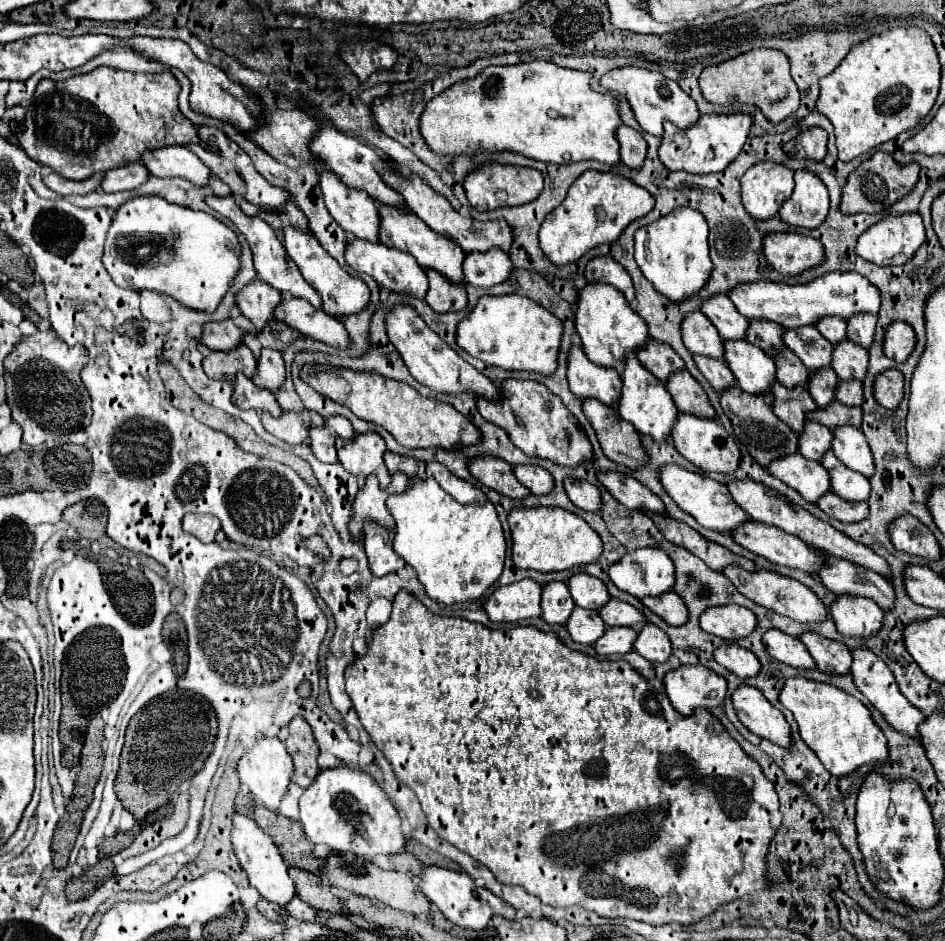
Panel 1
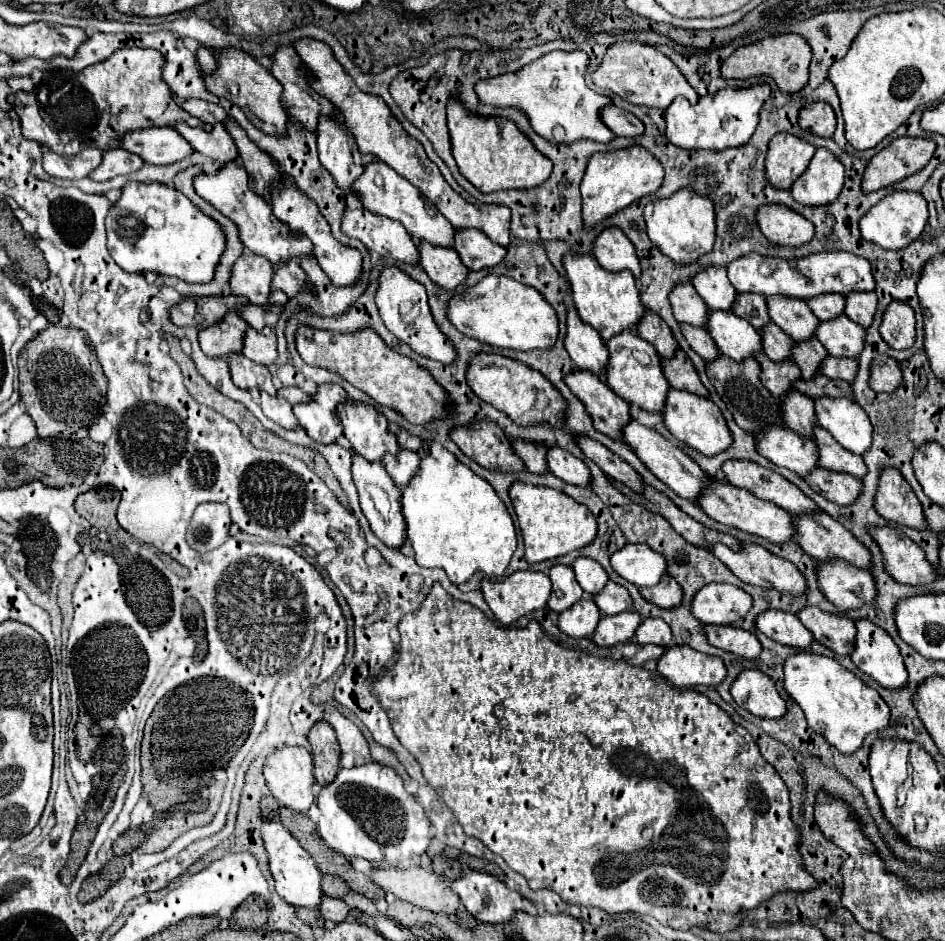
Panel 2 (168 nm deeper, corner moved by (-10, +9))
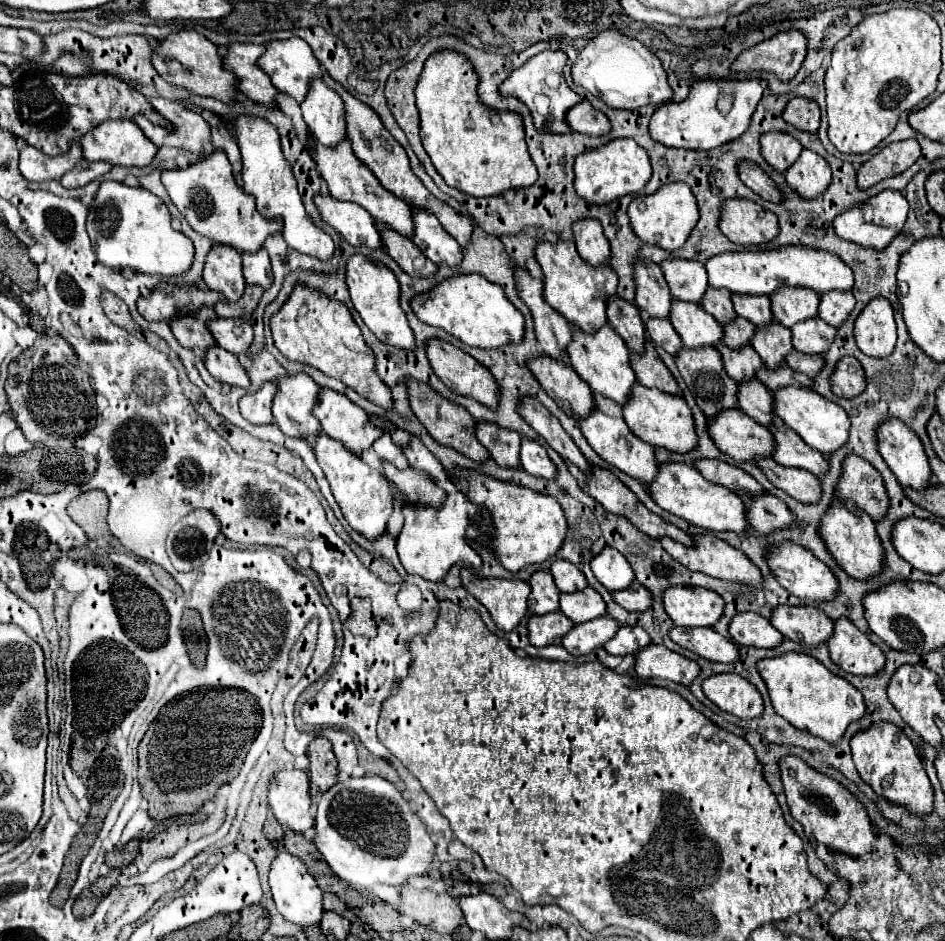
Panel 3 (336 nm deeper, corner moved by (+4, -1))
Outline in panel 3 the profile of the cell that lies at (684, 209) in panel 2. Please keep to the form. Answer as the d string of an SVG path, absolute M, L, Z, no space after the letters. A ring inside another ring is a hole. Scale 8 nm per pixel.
M672 182L664 188L658 188L654 194L640 196L630 202L628 216L634 232L648 244L656 244L664 250L676 250L680 248L686 238L690 236L694 224L698 222L698 208L694 194L690 192L690 186L684 182Z

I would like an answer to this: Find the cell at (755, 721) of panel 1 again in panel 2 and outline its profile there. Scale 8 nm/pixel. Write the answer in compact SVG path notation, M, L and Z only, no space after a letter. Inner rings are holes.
M742 670L734 680L730 694L738 706L760 718L780 718L788 710L776 690L776 684L758 670Z

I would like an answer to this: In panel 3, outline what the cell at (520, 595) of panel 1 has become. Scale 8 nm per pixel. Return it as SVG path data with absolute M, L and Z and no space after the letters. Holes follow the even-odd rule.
M462 568L462 586L480 600L500 630L514 630L528 612L530 584L524 580L480 578L468 568Z

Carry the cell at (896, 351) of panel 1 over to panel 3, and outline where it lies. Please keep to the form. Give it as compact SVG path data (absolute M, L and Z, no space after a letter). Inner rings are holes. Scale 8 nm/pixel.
M886 298L870 300L854 320L854 338L858 348L870 358L886 358L896 344L894 308Z

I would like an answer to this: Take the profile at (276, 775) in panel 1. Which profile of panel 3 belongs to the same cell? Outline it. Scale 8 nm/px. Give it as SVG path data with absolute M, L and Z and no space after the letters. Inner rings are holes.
M282 770L274 776L274 784L270 784L270 810L274 812L276 820L290 828L292 832L302 834L304 830L312 828L312 814L310 814L310 780L308 774L302 770Z

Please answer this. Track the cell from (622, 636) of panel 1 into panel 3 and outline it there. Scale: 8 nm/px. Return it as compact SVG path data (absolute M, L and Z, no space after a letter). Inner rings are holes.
M600 616L582 624L574 624L574 628L562 636L562 646L574 654L590 654L592 650L604 646L616 632L618 632L618 622L610 616Z

